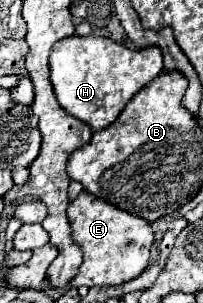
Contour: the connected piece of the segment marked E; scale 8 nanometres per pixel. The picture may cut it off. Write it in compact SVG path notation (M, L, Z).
M85 191L69 203L67 217L73 229L73 239L83 249L83 265L79 267L79 273L73 279L71 287L115 287L135 279L149 265L151 245L155 239L149 221L133 217L131 213L121 211Z

